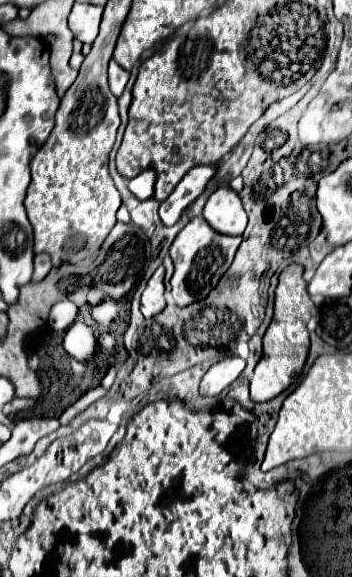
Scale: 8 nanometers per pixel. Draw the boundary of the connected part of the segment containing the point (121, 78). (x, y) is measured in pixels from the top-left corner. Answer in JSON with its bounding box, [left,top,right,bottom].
[109,58,129,98]

